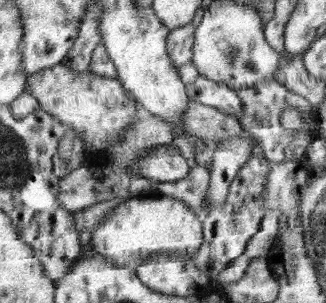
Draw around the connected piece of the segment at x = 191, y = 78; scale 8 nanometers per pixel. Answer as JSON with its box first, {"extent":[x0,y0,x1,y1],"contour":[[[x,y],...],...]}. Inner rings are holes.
{"extent":[179,62,244,117],"contour":[[[193,62],[185,64],[179,71],[187,86],[190,101],[195,100],[219,108],[221,111],[232,113],[236,117],[242,116],[242,112],[244,112],[242,98],[230,86],[202,76]]]}

